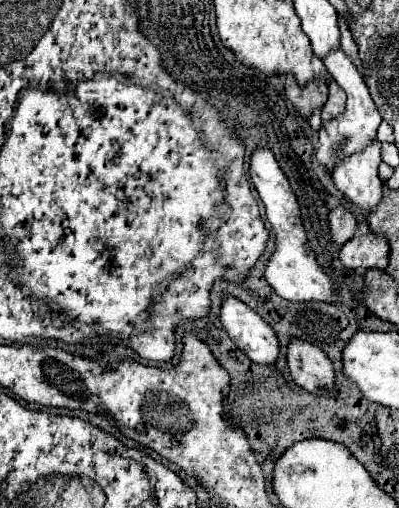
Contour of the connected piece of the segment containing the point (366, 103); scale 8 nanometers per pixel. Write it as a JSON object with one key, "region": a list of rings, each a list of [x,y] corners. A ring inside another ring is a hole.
{"region":[[[339,47],[335,51],[331,51],[331,55],[323,57],[323,63],[329,71],[329,75],[337,81],[337,85],[347,93],[347,107],[341,115],[337,115],[331,121],[323,121],[321,129],[319,129],[319,149],[317,149],[317,159],[319,163],[327,169],[333,171],[335,163],[339,161],[341,155],[351,155],[359,149],[363,149],[367,143],[371,143],[377,135],[377,127],[381,123],[381,115],[369,95],[369,89],[361,77],[361,73],[357,71],[357,67],[353,65],[353,61],[345,55],[345,51]]]}

